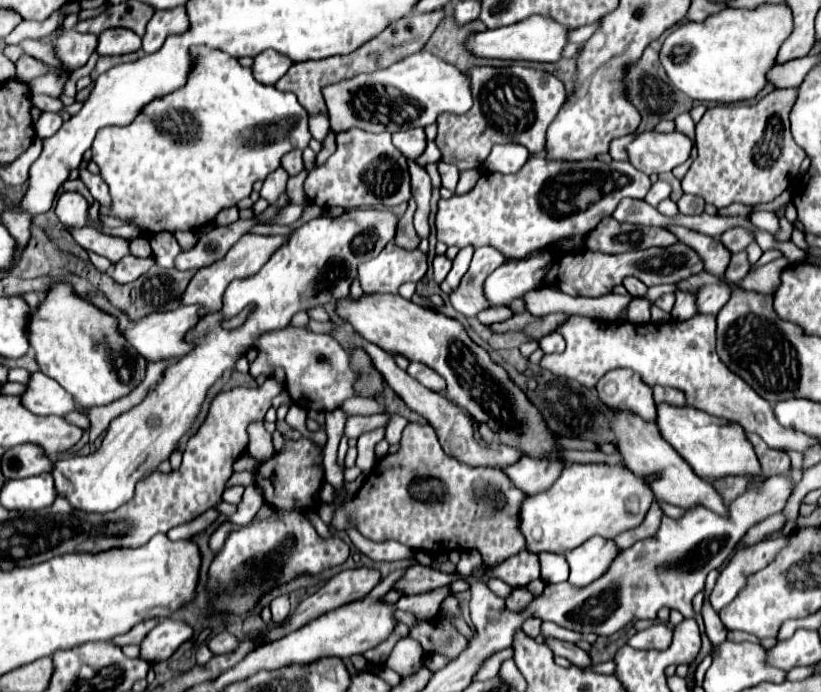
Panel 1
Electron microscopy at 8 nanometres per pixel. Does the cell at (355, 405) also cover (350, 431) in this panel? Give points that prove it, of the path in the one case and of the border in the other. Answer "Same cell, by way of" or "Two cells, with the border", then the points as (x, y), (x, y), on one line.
Two cells, with the border (348, 415), (370, 416), (385, 413)

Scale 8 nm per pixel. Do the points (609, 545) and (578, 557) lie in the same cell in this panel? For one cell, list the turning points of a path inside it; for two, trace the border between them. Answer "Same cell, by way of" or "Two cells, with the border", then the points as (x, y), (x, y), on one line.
Same cell, by way of (597, 556)

